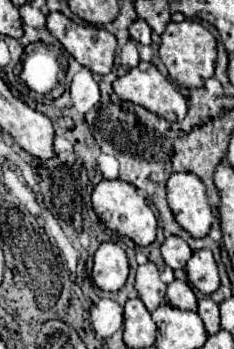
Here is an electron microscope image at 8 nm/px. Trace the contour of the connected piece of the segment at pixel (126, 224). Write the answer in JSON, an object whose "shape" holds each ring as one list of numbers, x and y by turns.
{"shape":[[115,179,115,181,101,181,91,195,91,203,95,213,99,215,99,219,113,231,119,231,123,235,127,235,129,239,133,239,133,243,145,247,151,245,155,241,155,231,157,231,157,219,153,215,153,209,147,205,145,197,137,191,137,187,133,187,127,181]]}

